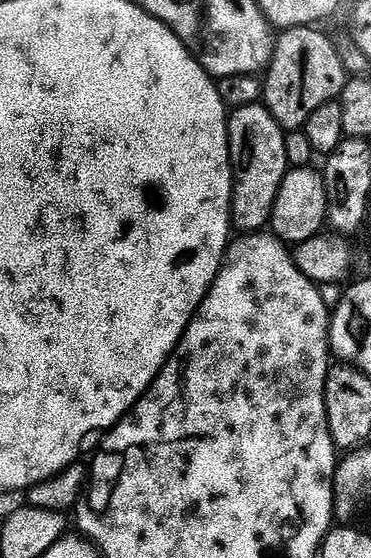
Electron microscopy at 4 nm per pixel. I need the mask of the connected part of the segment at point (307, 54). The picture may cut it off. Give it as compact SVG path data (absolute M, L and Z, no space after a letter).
M316 26L291 27L276 36L273 60L269 63L263 81L263 103L286 132L302 130L317 109L340 100L350 80L341 53L342 48L336 47Z

